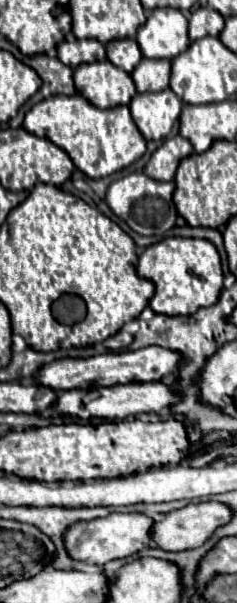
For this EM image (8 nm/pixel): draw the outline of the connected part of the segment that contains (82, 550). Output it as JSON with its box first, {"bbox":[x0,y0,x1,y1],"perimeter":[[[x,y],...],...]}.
{"bbox":[65,513,153,565],"perimeter":[[[111,513],[103,519],[95,521],[81,521],[69,527],[65,535],[65,545],[69,555],[75,561],[87,561],[105,565],[111,559],[123,559],[133,553],[139,553],[147,547],[151,547],[151,523],[153,519],[143,513]]]}

